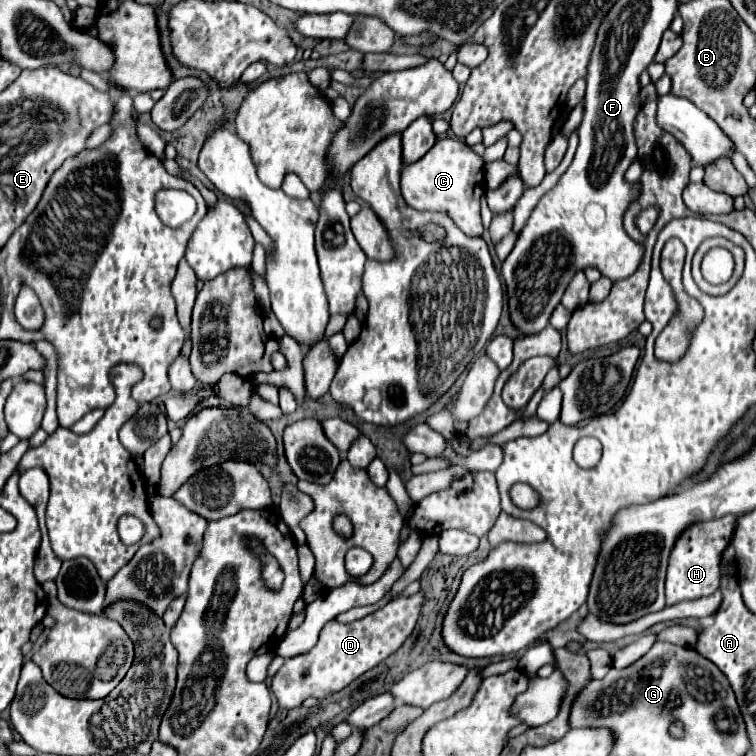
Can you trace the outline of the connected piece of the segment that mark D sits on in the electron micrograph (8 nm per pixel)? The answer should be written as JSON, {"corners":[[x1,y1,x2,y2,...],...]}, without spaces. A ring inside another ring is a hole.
{"corners":[[418,592,410,598,398,598,384,608,368,614,366,618,350,624,338,624,336,620,330,620,320,630,318,644,310,652,286,660,278,674,272,678,272,692,278,700,278,706,290,710,300,706,308,696,330,696,334,692,340,692,366,670,374,668,378,662,382,662,402,646,418,620,420,604,422,594]]}

